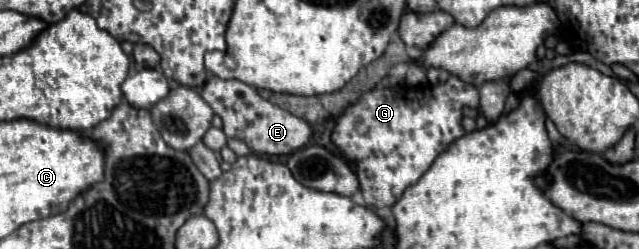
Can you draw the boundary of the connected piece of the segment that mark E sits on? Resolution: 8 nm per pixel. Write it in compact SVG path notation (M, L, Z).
M210 75L200 93L204 101L214 109L214 113L222 119L226 137L242 139L256 155L290 155L296 149L302 149L312 139L314 131L306 119L300 119L286 109L280 109L278 105L262 99L254 87L242 81L226 81Z

